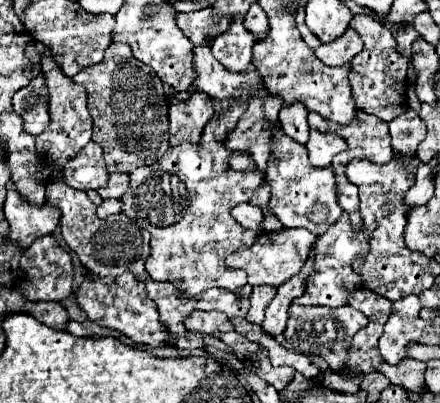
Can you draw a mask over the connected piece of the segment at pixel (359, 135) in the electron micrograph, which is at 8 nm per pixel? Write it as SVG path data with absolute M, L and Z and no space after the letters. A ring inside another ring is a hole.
M310 112L308 126L310 126L310 130L334 132L334 134L342 136L352 150L358 150L366 158L372 158L372 162L386 164L388 160L392 160L388 124L372 114L356 112L354 120L348 126L340 126L336 122L324 120L316 112Z

